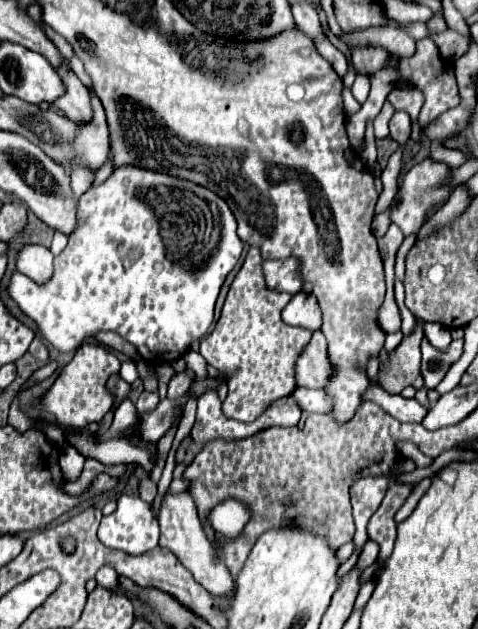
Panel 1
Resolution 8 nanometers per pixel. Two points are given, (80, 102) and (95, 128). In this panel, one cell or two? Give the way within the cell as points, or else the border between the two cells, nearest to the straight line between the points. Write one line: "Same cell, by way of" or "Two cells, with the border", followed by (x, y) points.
Two cells, with the border (75, 123), (86, 123), (88, 120), (91, 120), (91, 102), (88, 89)

